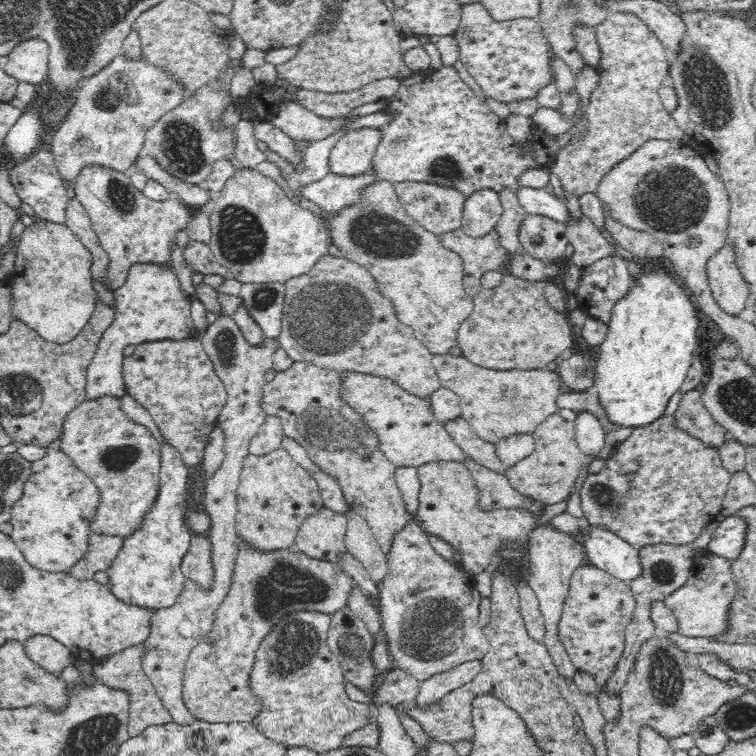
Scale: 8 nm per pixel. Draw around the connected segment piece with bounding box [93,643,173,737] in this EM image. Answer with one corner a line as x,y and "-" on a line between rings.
140,643
106,657
103,662
94,664
93,666
93,674
95,674
99,682
128,693
130,697
130,706
128,706
129,737
135,737
149,726
163,725
164,723
173,721
171,714
166,710
166,707
157,695
155,686
141,665
141,660
146,649
143,643

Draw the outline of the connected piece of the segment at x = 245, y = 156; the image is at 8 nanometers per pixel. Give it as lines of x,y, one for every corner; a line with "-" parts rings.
240,119
234,125
235,133
235,158
241,166
254,169
257,164
265,160
262,150
258,149
257,138
254,136
253,124
251,121

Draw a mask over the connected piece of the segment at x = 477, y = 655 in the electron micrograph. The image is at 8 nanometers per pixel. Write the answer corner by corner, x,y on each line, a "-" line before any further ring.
409,522
402,528
402,530
400,530
400,532
396,533
394,540
392,540
392,548
390,548
390,552
386,554
386,561
388,561
389,574
378,584
379,594
376,605
381,616
382,632
380,638
386,640
387,647
389,648
389,655
393,660
395,668
403,670
404,672
411,674
414,678
417,678
419,681
424,682
424,680
428,680
428,678
434,676
434,674
446,672
446,670
450,670
451,668
454,668
454,666
460,666
460,664
470,662
470,660
483,659
484,656
486,656
486,653
489,650
489,640
484,634
485,626
480,625
481,596
476,590
472,574
468,573
465,568
459,568
457,564
453,564
450,559
444,559
442,555
438,554
436,549
430,544
429,535
414,522

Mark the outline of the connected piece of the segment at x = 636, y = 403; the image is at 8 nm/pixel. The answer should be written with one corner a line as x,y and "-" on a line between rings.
644,261
640,270
639,279
633,280
629,294
612,309
607,336
599,344
595,371
594,390
599,396
599,403
604,407
608,421
618,427
648,427
662,417
670,398
682,386
698,345
696,332
700,322
697,306
667,262

